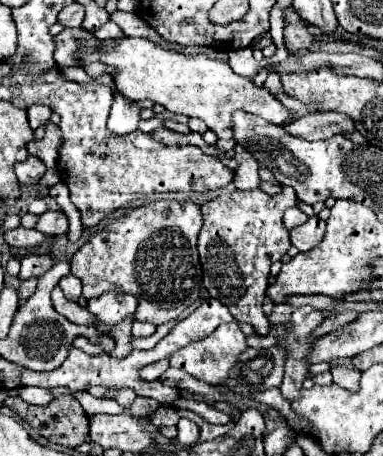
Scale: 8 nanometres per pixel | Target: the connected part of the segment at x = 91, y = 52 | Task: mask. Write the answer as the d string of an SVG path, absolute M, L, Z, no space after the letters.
M77 27L63 29L55 35L55 61L57 65L87 65L93 61L115 65L115 85L121 95L131 101L149 99L163 105L171 113L201 119L217 133L219 139L233 139L233 113L245 111L267 119L273 125L289 125L293 119L289 111L263 87L255 87L251 79L233 73L227 63L211 61L207 57L187 57L181 53L169 53L159 49L149 39L125 37L113 47L101 47L93 33Z

